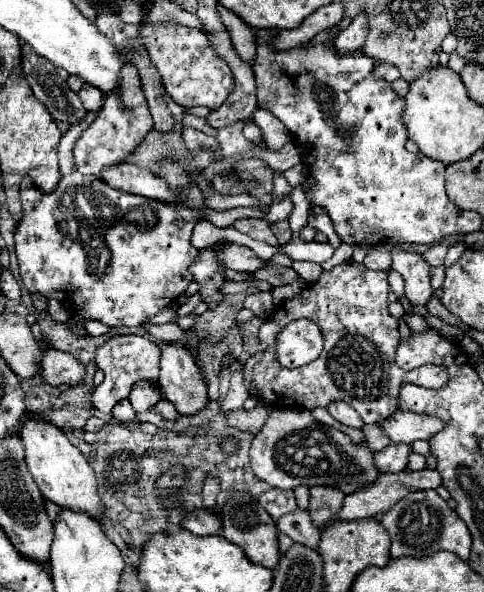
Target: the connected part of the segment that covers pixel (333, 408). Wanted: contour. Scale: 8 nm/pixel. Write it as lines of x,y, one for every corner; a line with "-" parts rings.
334,402
330,404
330,408
326,408
332,418
336,418
338,422
342,422
344,426
352,426
352,428
360,428
362,426
362,420
358,416
358,412
354,412
354,408
350,408
346,402

